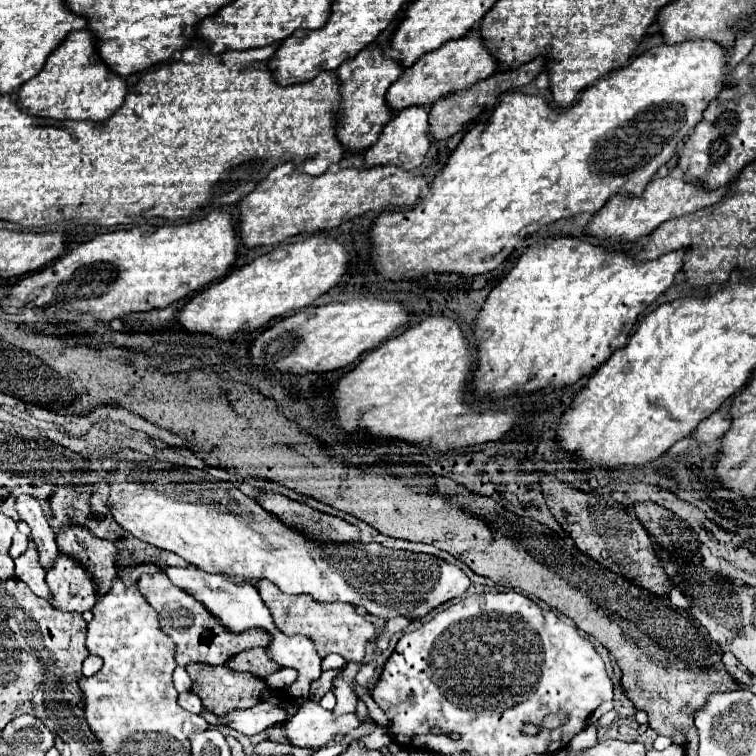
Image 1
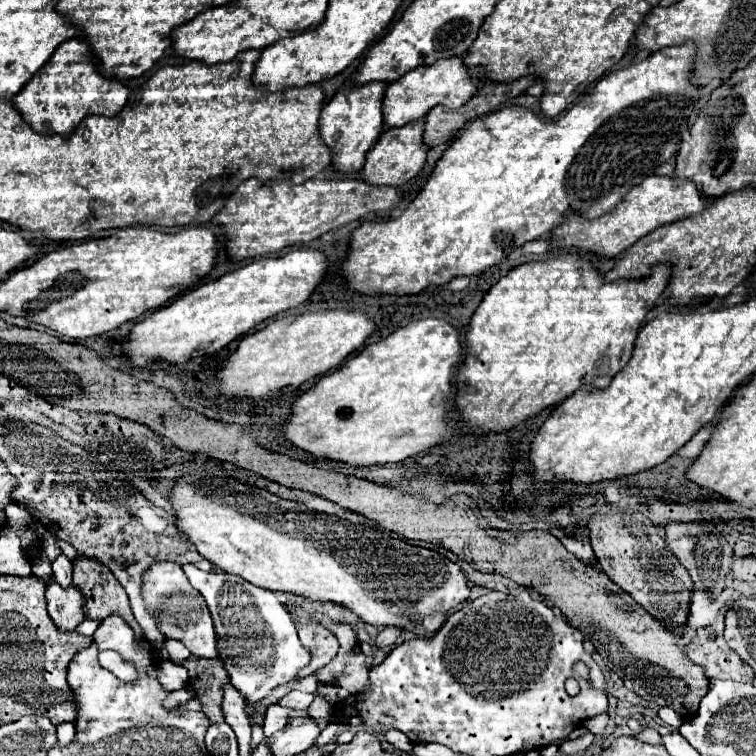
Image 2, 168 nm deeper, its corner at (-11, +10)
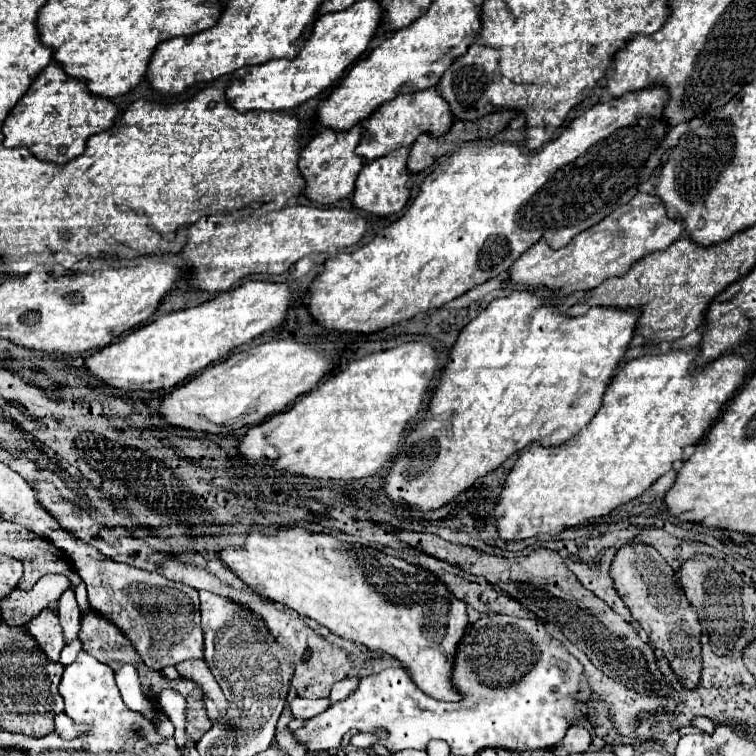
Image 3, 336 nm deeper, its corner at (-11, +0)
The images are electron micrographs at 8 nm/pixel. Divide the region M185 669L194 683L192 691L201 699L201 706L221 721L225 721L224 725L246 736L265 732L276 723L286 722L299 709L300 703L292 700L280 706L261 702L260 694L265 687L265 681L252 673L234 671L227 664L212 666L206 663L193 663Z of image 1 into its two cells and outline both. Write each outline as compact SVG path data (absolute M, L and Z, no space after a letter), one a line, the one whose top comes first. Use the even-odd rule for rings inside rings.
M193 663L185 669L194 683L192 691L201 699L201 706L215 716L227 714L230 710L249 709L261 702L260 694L265 687L265 681L252 673L234 671L227 664L212 666L206 663Z
M289 701L280 706L259 702L254 707L245 710L230 710L227 714L217 716L224 725L243 733L246 736L256 735L265 732L276 723L283 723L290 719L298 709L300 703Z

